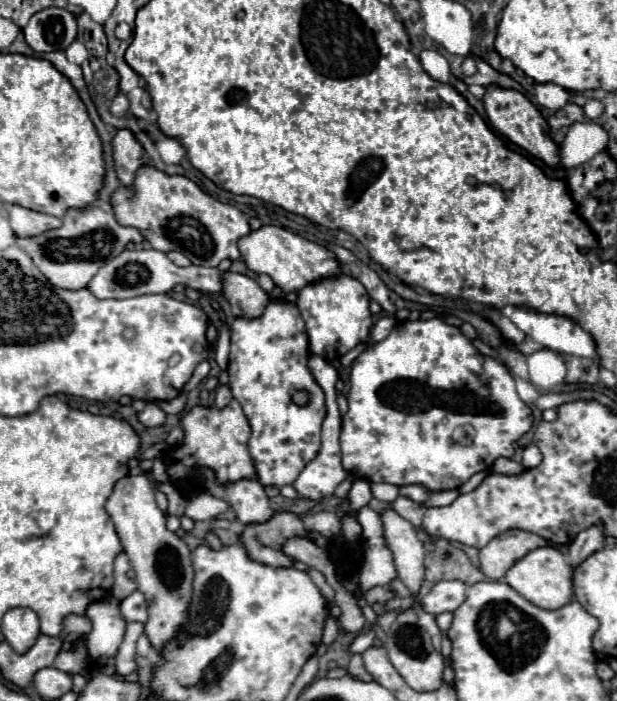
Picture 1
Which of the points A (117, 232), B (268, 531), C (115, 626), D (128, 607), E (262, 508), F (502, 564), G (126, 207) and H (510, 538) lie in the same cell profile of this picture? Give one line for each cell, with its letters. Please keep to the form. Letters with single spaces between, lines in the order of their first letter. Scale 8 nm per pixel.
A
B
C
D
E
F H
G

